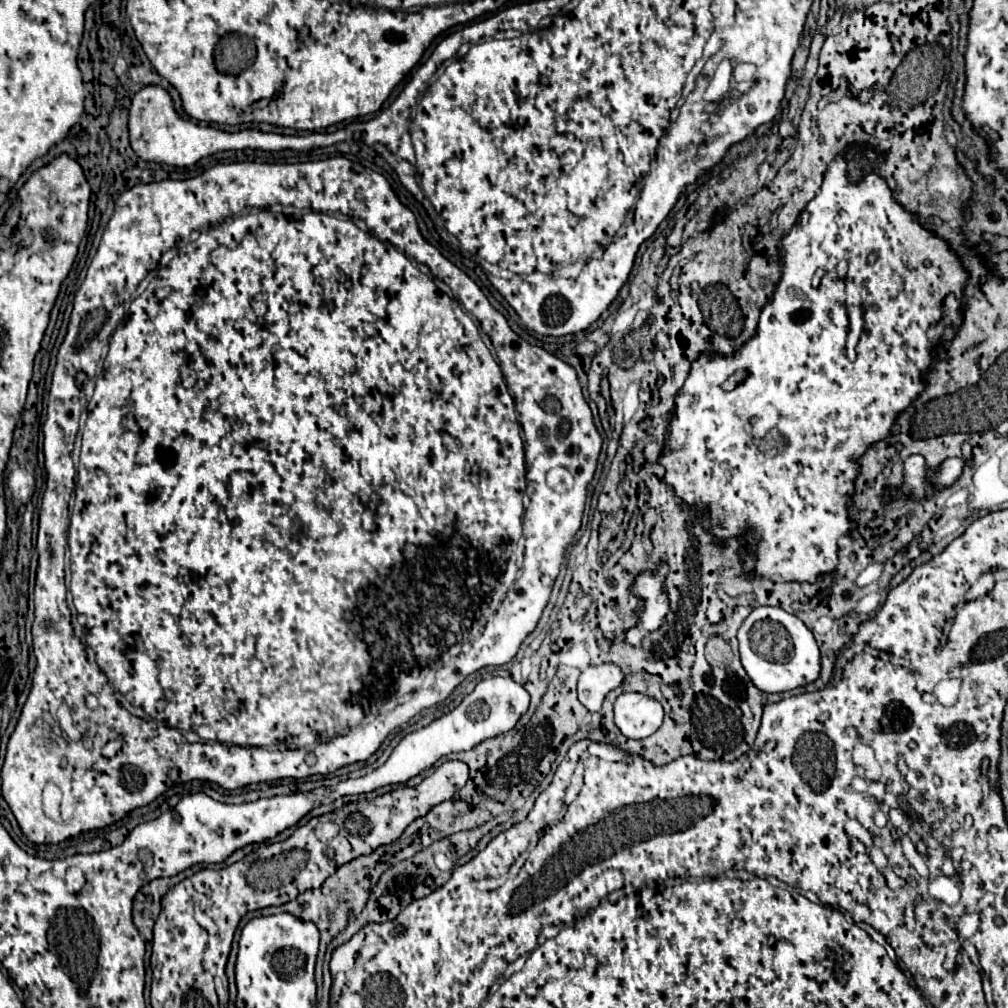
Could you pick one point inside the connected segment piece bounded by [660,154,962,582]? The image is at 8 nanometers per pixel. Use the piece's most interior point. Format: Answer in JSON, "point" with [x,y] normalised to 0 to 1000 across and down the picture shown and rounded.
{"point":[772,447]}

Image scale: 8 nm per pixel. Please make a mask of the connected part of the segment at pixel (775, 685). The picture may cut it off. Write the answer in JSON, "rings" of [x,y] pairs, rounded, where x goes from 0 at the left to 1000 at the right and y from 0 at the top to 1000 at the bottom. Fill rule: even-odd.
{"rings":[[[754,601],[732,625],[734,653],[740,669],[758,687],[780,687],[800,681],[813,671],[813,645],[800,619],[776,603]]]}

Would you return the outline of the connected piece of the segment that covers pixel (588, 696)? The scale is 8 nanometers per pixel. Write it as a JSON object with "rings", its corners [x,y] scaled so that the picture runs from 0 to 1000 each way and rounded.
{"rings":[[[609,659],[581,663],[573,674],[573,692],[585,706],[594,706],[595,696],[599,696],[601,688],[613,683],[617,675],[619,675],[619,669]]]}

